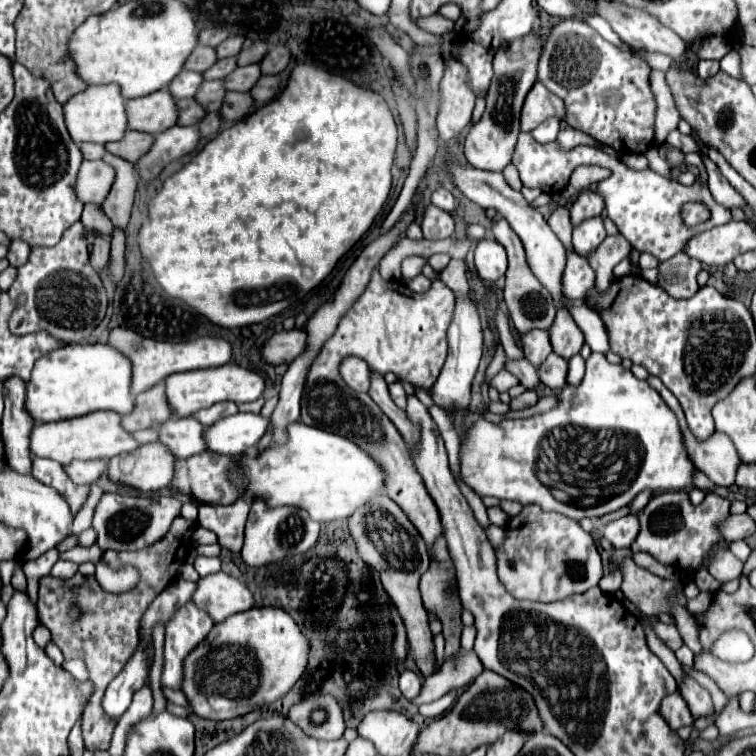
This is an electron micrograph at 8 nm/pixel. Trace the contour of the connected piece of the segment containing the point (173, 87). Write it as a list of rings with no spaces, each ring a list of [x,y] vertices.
[[[183,71],[183,73],[179,73],[179,75],[171,81],[169,91],[171,91],[171,95],[177,97],[177,99],[193,97],[193,95],[199,91],[201,83],[203,83],[203,75],[201,75],[201,73]]]

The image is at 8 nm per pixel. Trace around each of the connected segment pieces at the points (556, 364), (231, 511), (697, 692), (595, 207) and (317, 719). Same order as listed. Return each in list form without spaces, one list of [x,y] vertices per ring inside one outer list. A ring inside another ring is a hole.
[[[551,353],[545,361],[545,367],[539,369],[541,383],[553,391],[559,391],[567,385],[567,361],[555,353]]]
[[[237,499],[233,505],[199,505],[199,525],[211,529],[219,537],[219,545],[229,551],[241,551],[243,529],[249,513],[249,503]]]
[[[687,675],[683,679],[683,685],[679,687],[679,693],[687,701],[693,719],[709,719],[715,713],[713,703],[711,703],[711,695],[707,693],[707,689],[703,689],[697,681],[689,679]]]
[[[583,191],[571,205],[571,225],[577,227],[585,219],[597,217],[603,211],[603,199],[595,191]]]
[[[319,695],[305,699],[291,707],[287,715],[295,725],[303,729],[305,735],[313,739],[339,739],[345,731],[345,721],[341,705],[331,695]]]

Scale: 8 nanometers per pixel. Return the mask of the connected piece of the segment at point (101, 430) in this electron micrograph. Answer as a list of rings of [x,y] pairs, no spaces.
[[[93,411],[83,417],[63,419],[55,423],[41,423],[33,427],[31,433],[31,453],[37,457],[53,459],[61,465],[71,463],[73,459],[105,459],[109,461],[115,455],[131,453],[139,447],[131,433],[121,425],[121,415],[115,411]]]

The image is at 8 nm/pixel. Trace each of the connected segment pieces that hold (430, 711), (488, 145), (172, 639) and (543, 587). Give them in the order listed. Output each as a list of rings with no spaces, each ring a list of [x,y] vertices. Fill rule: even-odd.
[[[449,691],[449,693],[443,695],[441,699],[437,699],[437,701],[433,701],[433,703],[421,705],[421,707],[419,707],[419,713],[421,713],[423,717],[431,717],[431,719],[441,717],[441,715],[445,715],[445,713],[453,707],[455,699],[457,699],[457,691]]]
[[[539,21],[535,23],[533,31],[521,39],[515,39],[507,45],[501,47],[501,51],[495,55],[493,67],[495,67],[495,77],[491,81],[491,89],[487,93],[487,107],[477,125],[471,127],[467,139],[465,139],[465,157],[475,169],[483,171],[499,171],[511,163],[513,149],[517,143],[519,135],[519,117],[521,117],[521,107],[531,91],[531,87],[537,81],[537,61],[541,53],[541,45],[547,39],[549,29],[541,29]],[[539,33],[539,37],[535,37]]]
[[[189,599],[167,623],[165,647],[163,647],[163,671],[161,687],[181,691],[183,685],[183,659],[207,639],[215,621]]]
[[[525,505],[519,515],[509,519],[505,539],[495,547],[495,559],[499,581],[515,599],[539,603],[559,601],[575,593],[585,593],[603,577],[601,555],[593,537],[581,529],[579,521],[561,513],[543,511],[537,505]]]

